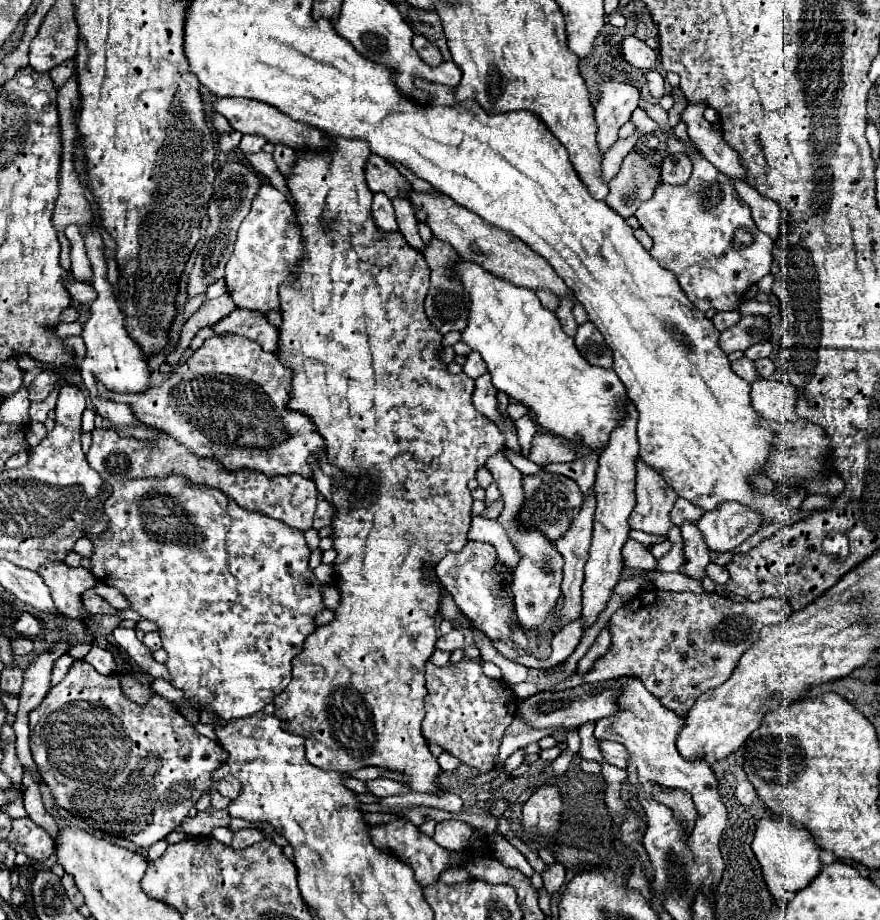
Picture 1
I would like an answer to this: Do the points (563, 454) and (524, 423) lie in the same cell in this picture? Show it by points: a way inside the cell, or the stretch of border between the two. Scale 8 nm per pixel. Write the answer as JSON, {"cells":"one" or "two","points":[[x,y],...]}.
{"cells":"two","points":[[528,458],[532,448],[533,438],[535,437],[535,434],[539,431]]}

